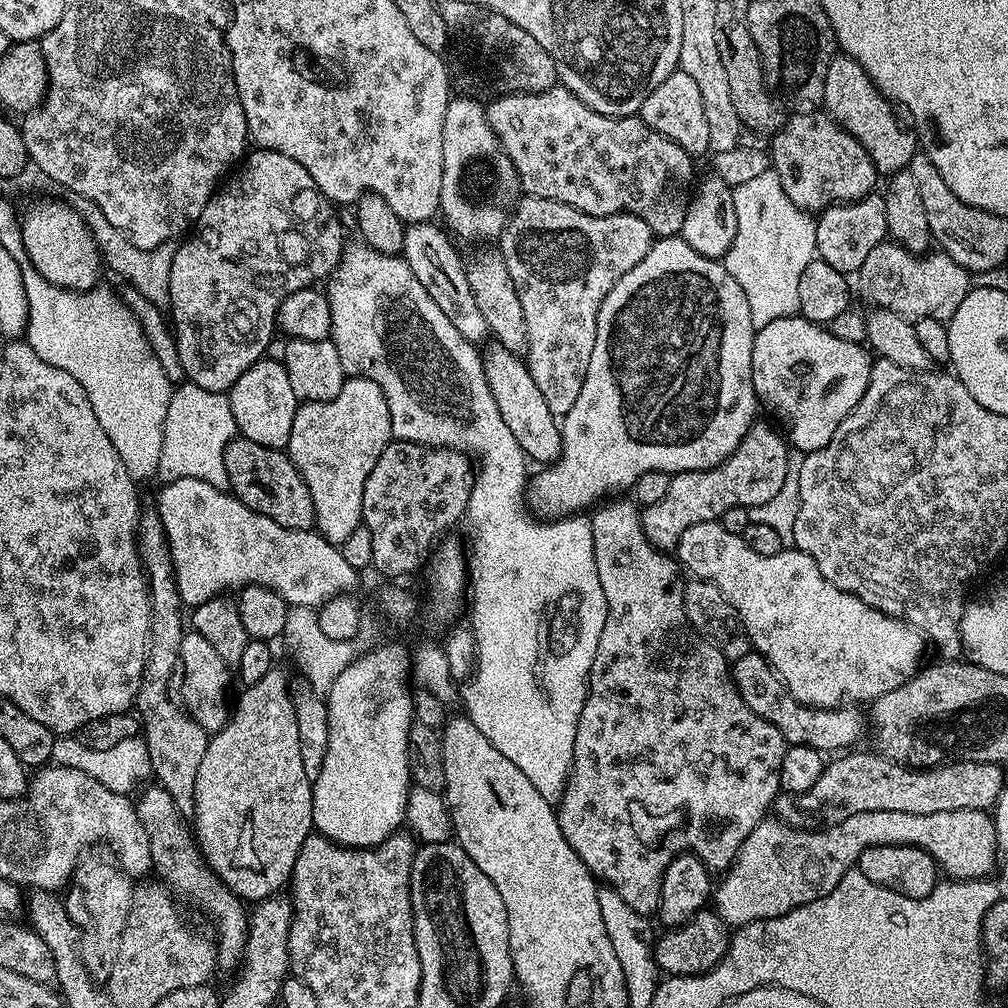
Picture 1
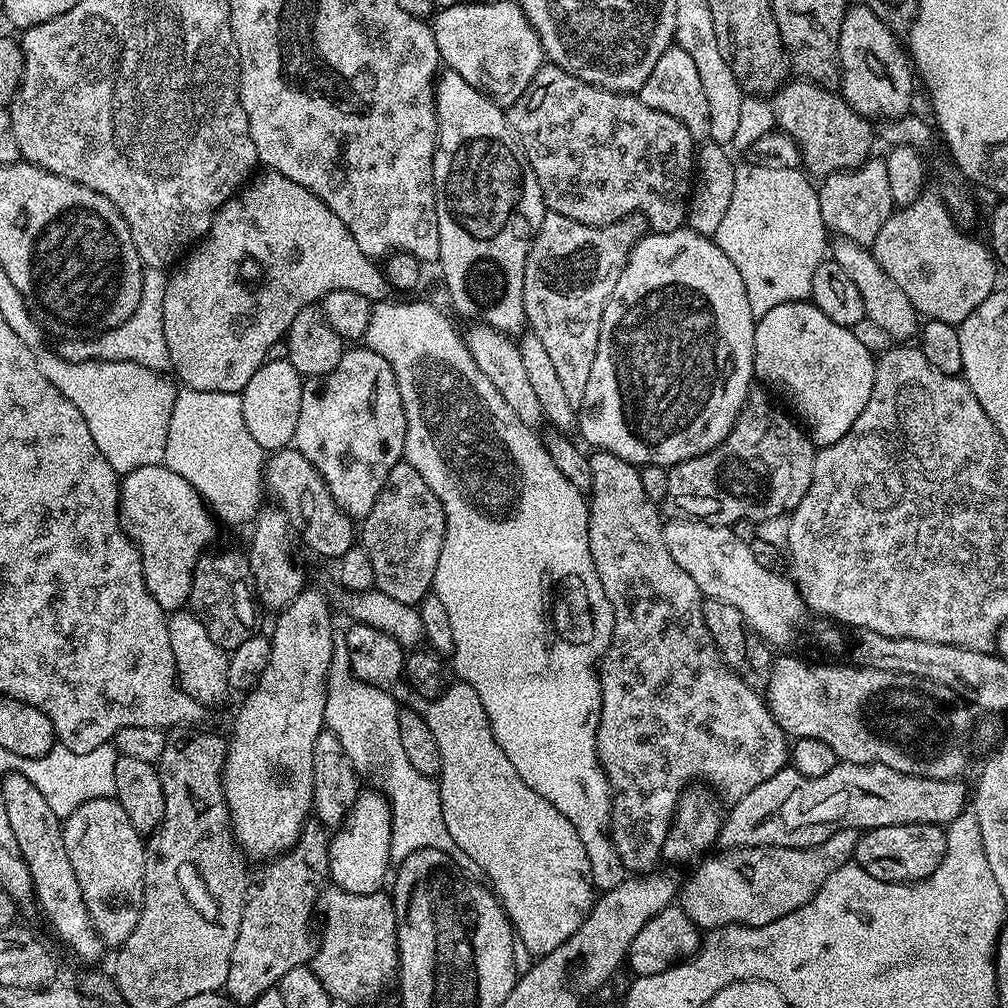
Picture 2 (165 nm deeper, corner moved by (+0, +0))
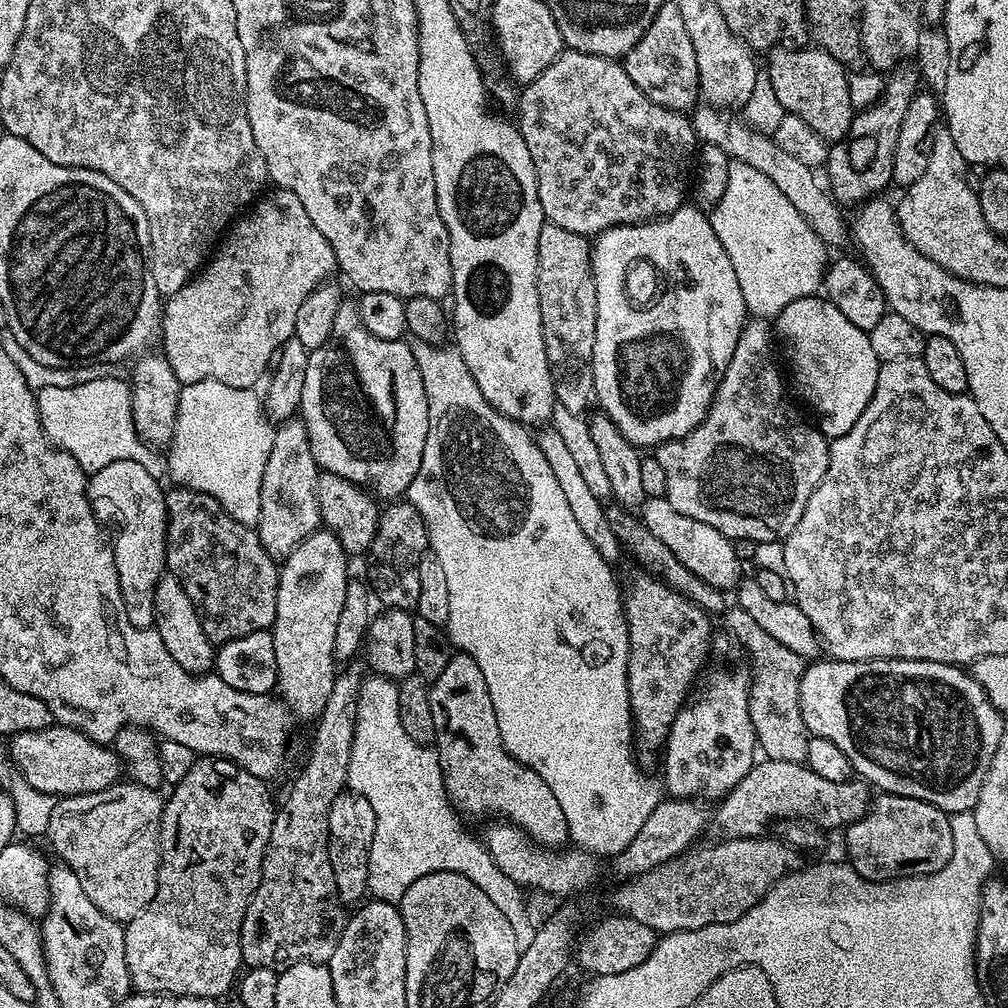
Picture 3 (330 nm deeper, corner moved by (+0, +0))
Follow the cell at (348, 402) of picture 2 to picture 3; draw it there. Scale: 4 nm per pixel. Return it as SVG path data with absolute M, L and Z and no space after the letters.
M352 298L344 299L338 306L334 330L328 341L309 351L298 416L306 426L317 468L346 478L381 501L392 502L403 497L418 474L418 466L422 466L426 430L430 430L426 386L422 386L422 370L418 370L412 344L374 338L374 334L364 328L359 303Z

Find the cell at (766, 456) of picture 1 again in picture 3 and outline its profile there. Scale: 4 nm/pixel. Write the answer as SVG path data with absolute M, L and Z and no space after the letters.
M767 319L747 321L738 338L738 346L726 366L712 405L704 421L693 432L677 440L667 440L655 449L654 455L666 474L666 499L678 514L698 518L706 526L714 526L722 535L735 542L750 538L758 544L771 540L783 542L798 526L810 494L822 482L828 465L829 441L819 427L807 424L800 412L788 401L784 380L772 361L774 328Z

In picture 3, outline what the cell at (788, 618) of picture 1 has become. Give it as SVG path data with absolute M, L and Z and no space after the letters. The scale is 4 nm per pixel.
M649 496L645 499L638 512L639 519L644 522L646 529L662 543L690 570L690 574L698 574L702 582L721 590L732 590L742 579L742 562L738 554L734 554L734 543L722 535L714 526L706 526L706 522L698 522L698 518L690 518L686 514L678 514L674 506L663 496Z

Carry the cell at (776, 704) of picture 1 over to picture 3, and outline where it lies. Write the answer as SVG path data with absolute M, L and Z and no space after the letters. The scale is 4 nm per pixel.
M817 659L802 674L800 705L802 722L806 722L809 733L830 738L841 748L859 779L873 789L880 788L876 790L881 793L918 798L949 814L975 809L978 790L982 790L998 742L1006 731L1006 721L996 713L971 671L929 660Z

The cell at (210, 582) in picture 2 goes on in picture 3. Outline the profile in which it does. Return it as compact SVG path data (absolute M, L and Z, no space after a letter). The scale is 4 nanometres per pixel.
M172 486L164 501L168 511L166 568L190 594L206 638L219 646L246 634L269 631L276 621L280 570L266 554L255 527L238 522L210 494L198 490Z

